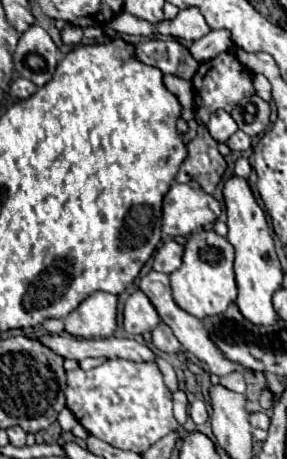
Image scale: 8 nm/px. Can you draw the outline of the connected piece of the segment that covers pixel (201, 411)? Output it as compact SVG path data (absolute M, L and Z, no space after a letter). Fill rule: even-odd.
M194 401L190 405L190 417L196 425L202 425L206 419L208 419L208 407L204 401Z

